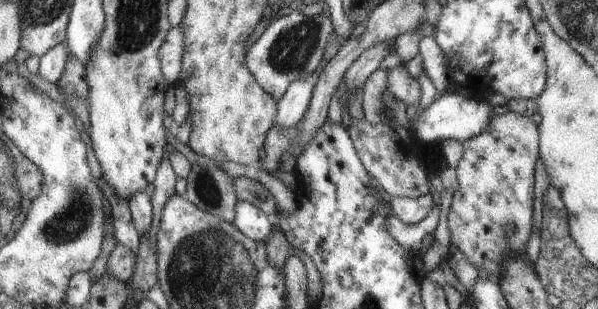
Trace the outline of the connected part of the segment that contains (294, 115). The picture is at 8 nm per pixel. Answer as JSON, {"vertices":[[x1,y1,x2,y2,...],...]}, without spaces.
{"vertices":[[314,75,297,78,286,87,285,94,277,100,274,127,287,129,296,126,302,120,312,96,313,86,317,81,316,78,317,76]]}

